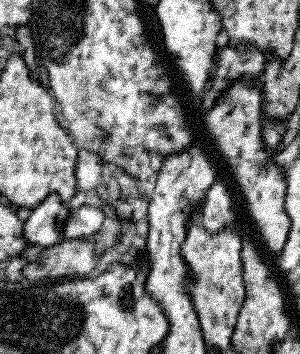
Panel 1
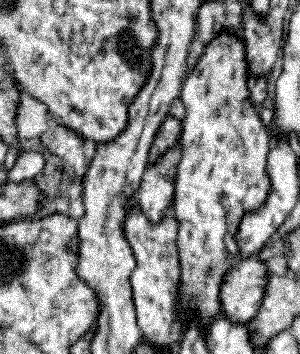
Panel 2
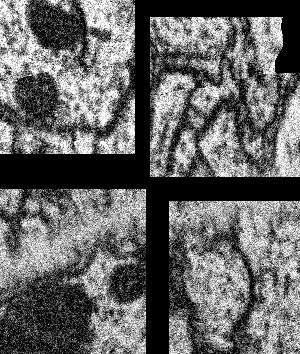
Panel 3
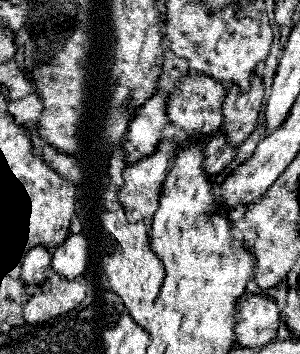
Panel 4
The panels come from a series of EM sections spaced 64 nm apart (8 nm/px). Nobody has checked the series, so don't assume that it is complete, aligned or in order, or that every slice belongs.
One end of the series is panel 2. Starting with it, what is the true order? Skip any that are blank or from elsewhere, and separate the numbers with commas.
2, 1, 3, 4

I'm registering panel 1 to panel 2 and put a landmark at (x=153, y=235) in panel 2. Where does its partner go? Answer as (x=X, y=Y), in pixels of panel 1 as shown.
(x=217, y=255)

